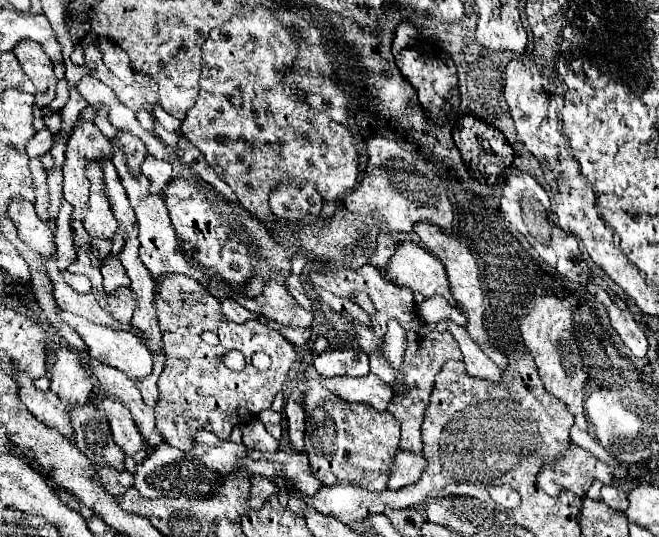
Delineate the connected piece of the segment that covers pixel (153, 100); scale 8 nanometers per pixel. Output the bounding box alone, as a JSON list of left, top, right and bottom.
[117,70,159,112]

